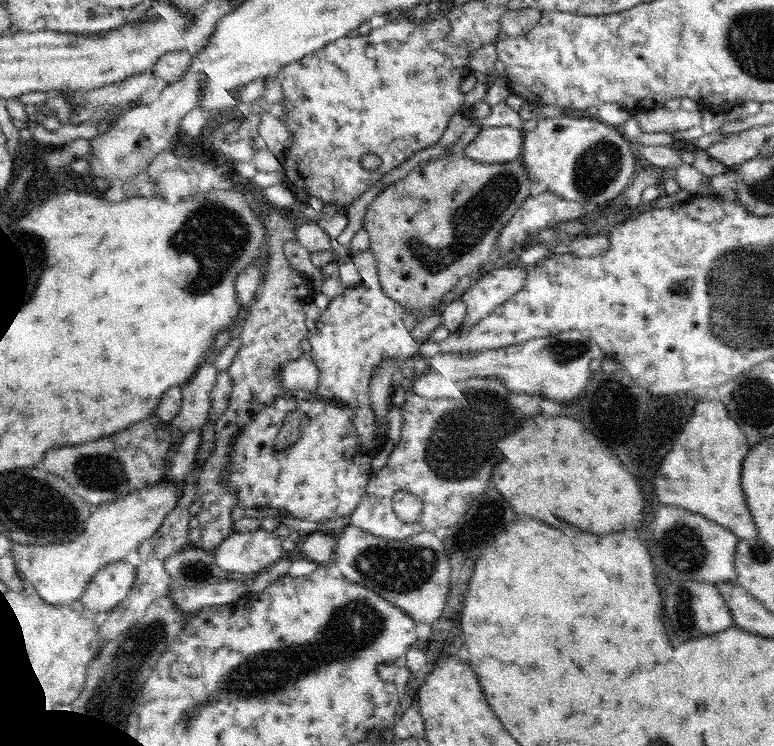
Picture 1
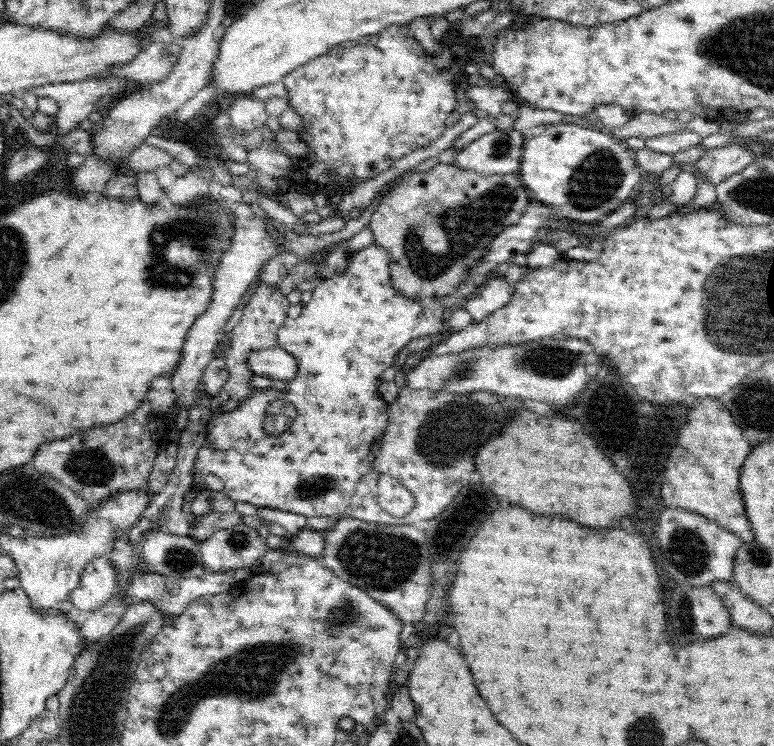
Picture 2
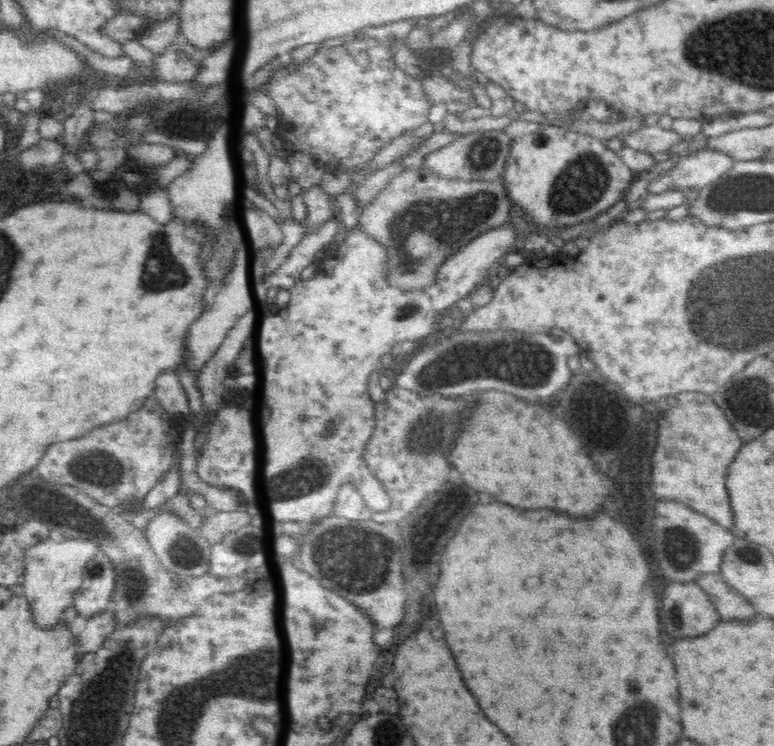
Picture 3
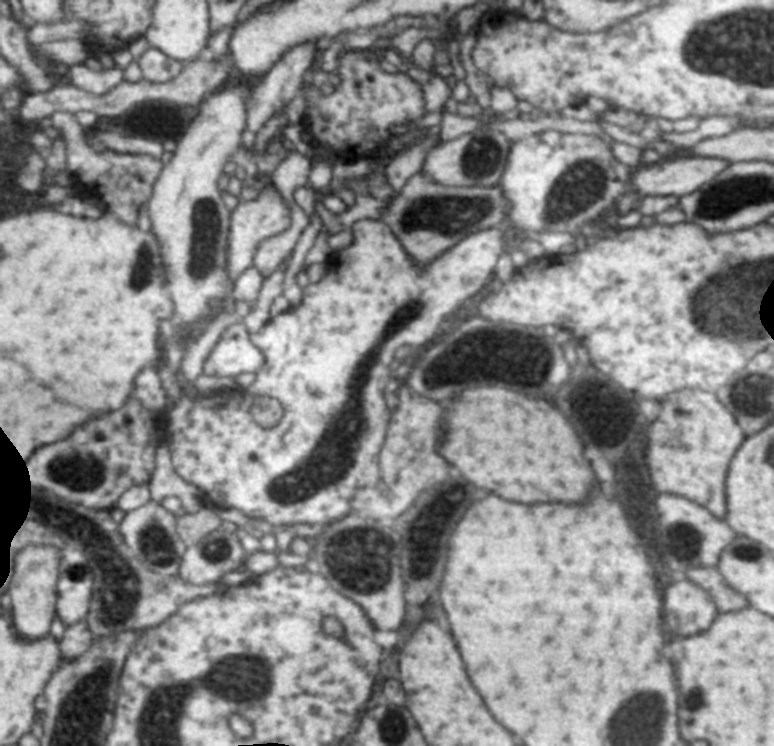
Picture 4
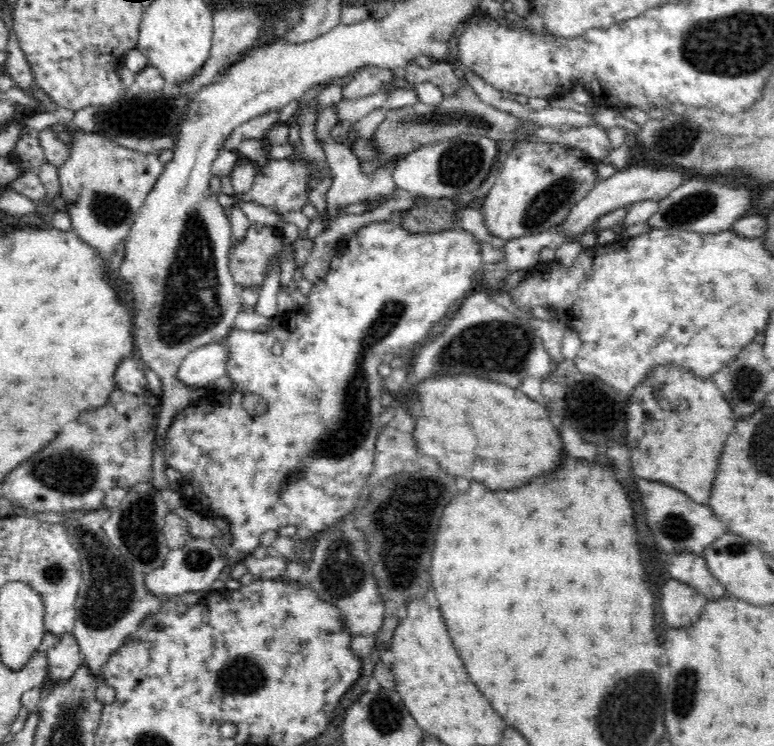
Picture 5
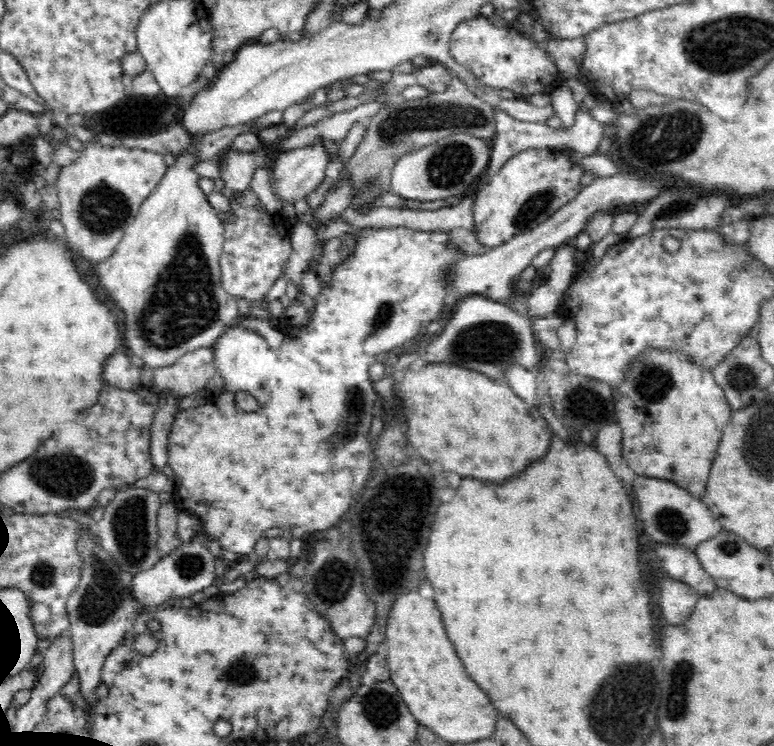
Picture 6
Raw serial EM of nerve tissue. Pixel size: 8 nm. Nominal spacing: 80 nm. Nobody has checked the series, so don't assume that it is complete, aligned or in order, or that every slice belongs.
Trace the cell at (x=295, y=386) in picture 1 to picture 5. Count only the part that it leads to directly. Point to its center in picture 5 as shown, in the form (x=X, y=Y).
(x=200, y=367)

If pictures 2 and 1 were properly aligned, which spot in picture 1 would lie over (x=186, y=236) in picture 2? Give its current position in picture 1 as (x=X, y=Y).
(x=192, y=243)

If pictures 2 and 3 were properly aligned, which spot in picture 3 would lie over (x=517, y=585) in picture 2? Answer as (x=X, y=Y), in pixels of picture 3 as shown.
(x=509, y=585)

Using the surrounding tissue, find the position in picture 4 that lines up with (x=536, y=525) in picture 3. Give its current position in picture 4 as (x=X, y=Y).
(x=544, y=525)

